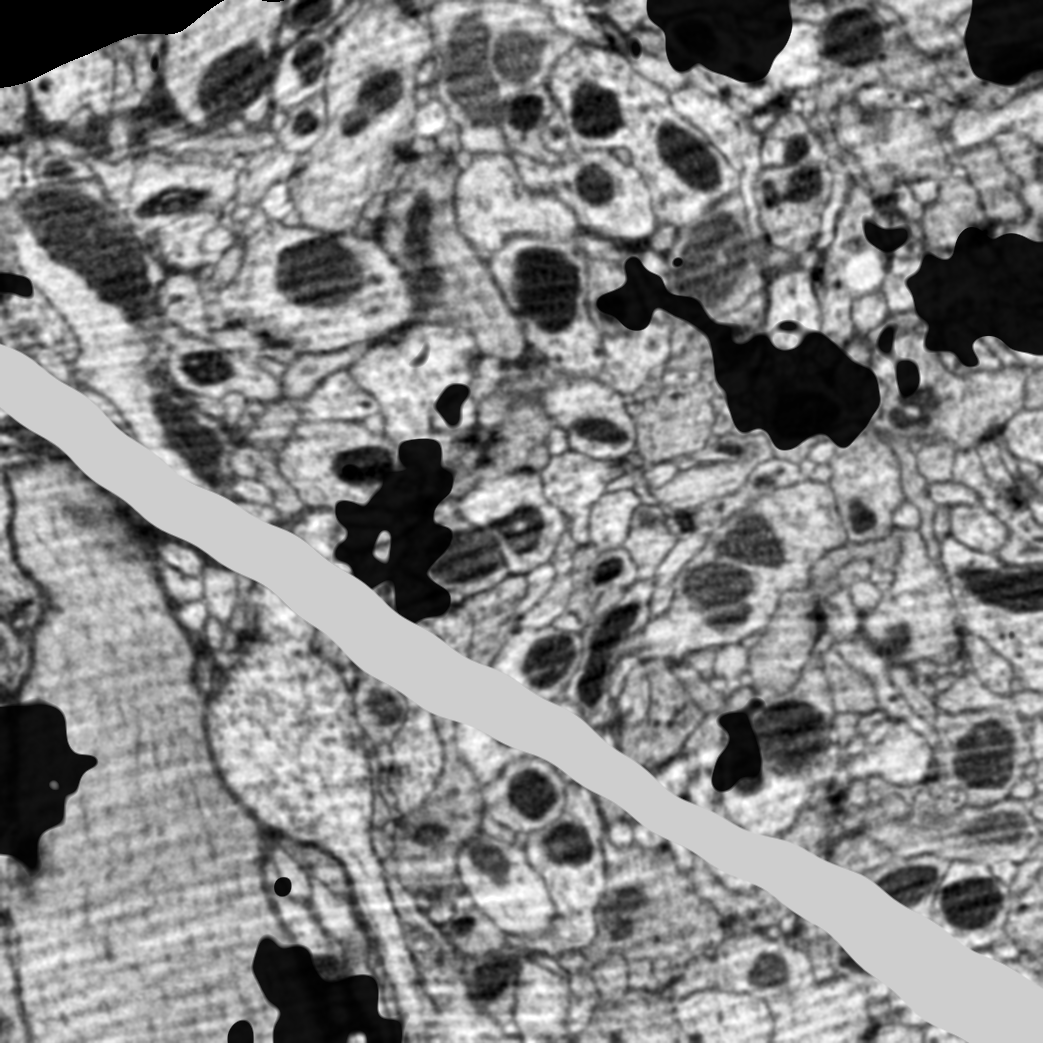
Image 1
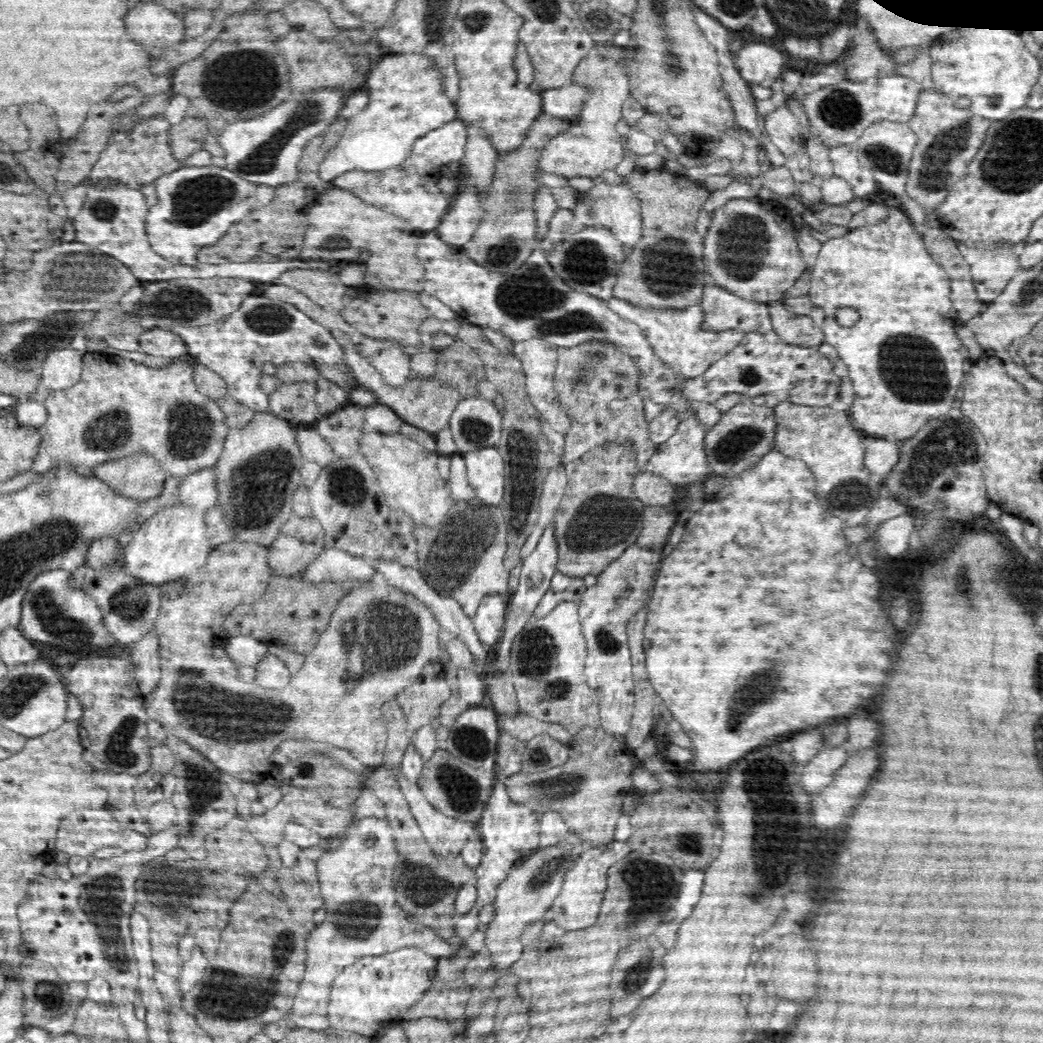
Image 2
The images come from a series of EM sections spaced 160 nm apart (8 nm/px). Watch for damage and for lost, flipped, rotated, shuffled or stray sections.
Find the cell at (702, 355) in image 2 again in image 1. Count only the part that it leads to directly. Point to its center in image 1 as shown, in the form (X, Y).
(411, 378)

